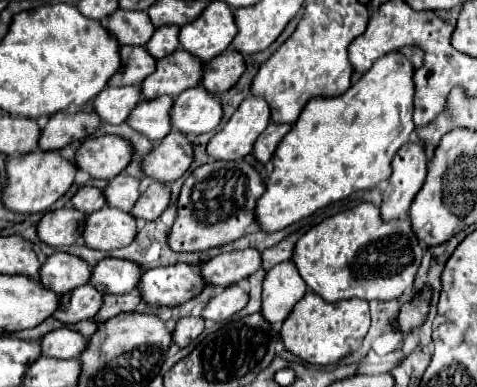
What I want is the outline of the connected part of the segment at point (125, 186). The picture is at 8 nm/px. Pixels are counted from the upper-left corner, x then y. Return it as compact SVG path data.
M119 174L109 180L103 194L107 198L107 206L129 212L133 208L135 200L139 198L139 178Z

